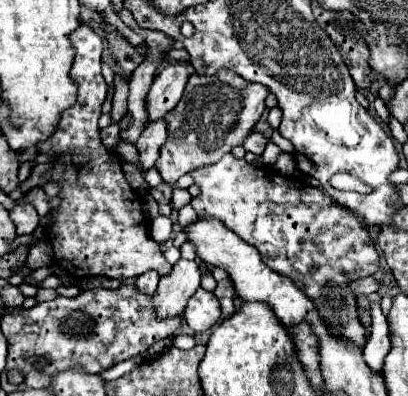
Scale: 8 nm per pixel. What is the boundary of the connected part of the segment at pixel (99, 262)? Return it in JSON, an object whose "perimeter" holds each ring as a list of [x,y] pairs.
{"perimeter":[[[81,26],[71,34],[77,50],[71,68],[71,78],[79,86],[77,104],[63,112],[55,134],[39,146],[41,152],[53,152],[53,182],[61,182],[61,206],[53,212],[55,224],[51,226],[51,246],[55,262],[65,268],[73,278],[137,278],[143,272],[155,270],[159,276],[171,272],[161,246],[151,240],[147,218],[143,218],[141,196],[131,190],[123,176],[121,160],[109,152],[99,138],[97,120],[101,104],[107,96],[107,84],[101,76],[103,40],[89,26]]]}

